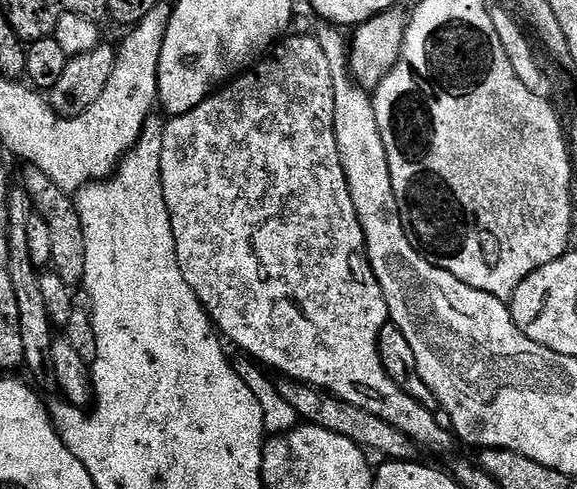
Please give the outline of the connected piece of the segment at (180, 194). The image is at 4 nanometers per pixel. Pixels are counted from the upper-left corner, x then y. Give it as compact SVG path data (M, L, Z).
M286 36L252 69L246 69L240 77L218 89L203 103L199 103L199 107L172 118L165 126L161 152L161 182L171 215L171 227L175 235L181 270L189 286L197 293L205 311L213 317L214 326L245 352L242 354L248 355L257 363L266 361L271 368L278 369L286 378L311 383L315 389L331 393L355 407L363 407L371 411L371 415L379 415L379 419L391 423L391 427L399 427L399 431L406 433L418 446L425 448L426 445L437 453L445 453L452 447L453 441L455 442L454 434L437 422L436 412L421 406L386 369L380 344L382 333L390 324L389 304L369 262L369 251L365 248L365 232L349 190L347 175L343 171L339 143L335 139L335 91L330 64L327 63L327 57L323 55L323 48L316 37L293 36Z

